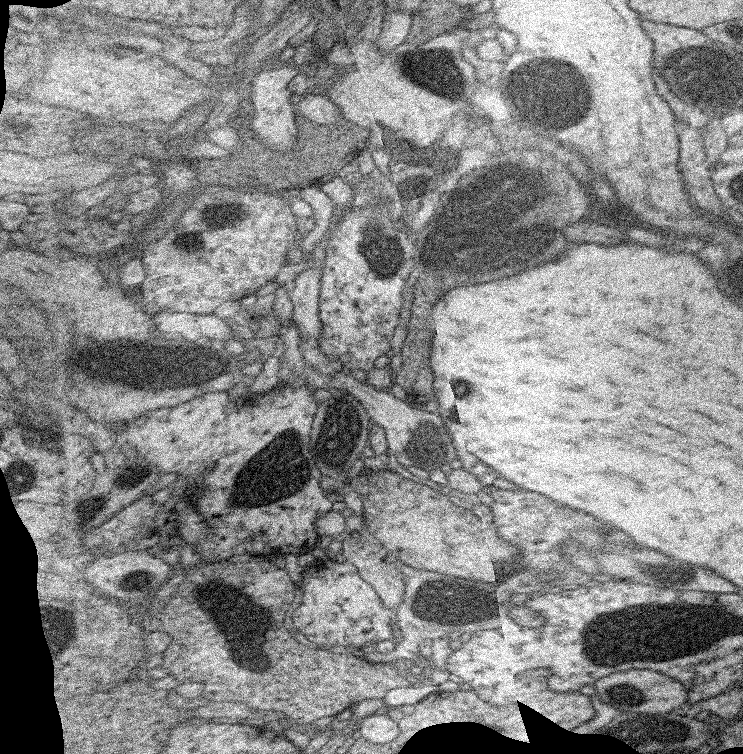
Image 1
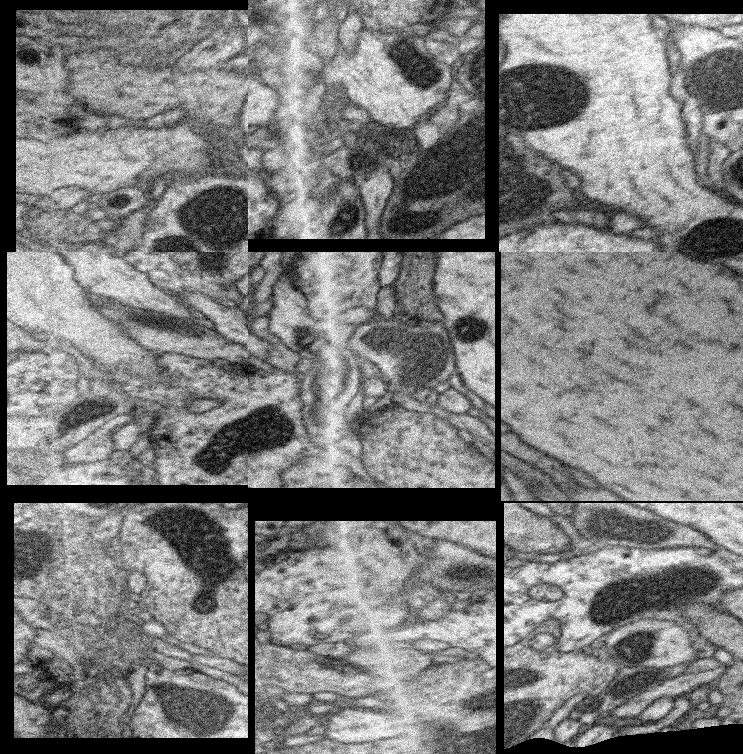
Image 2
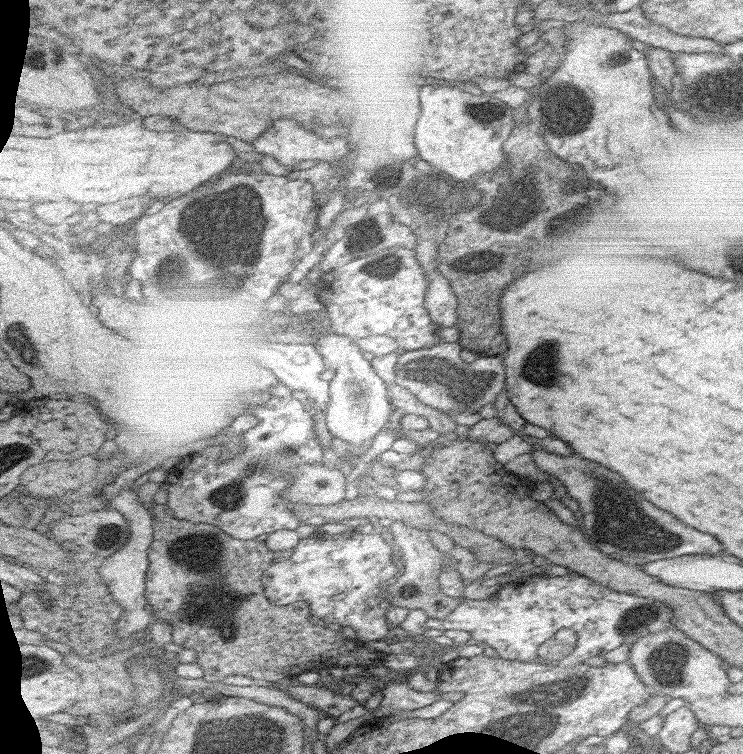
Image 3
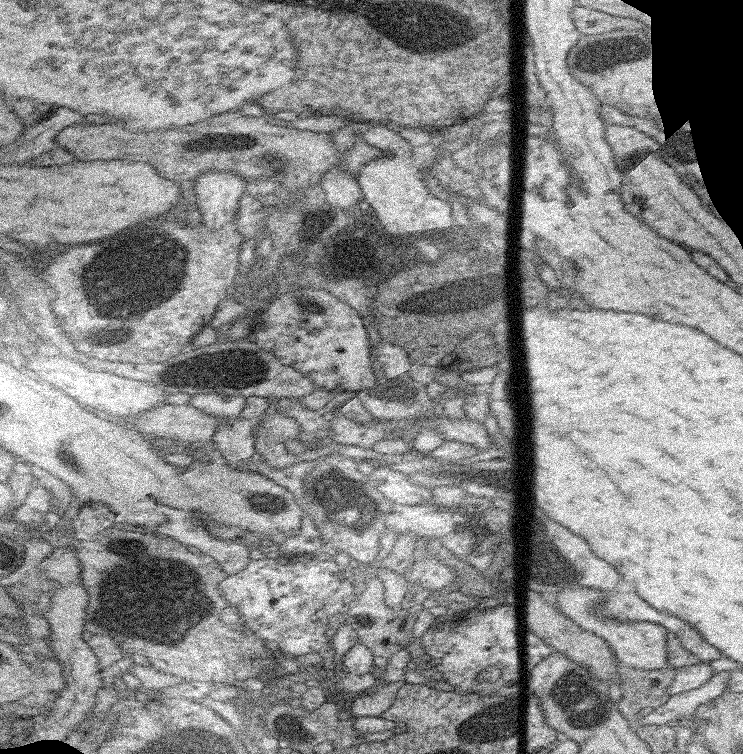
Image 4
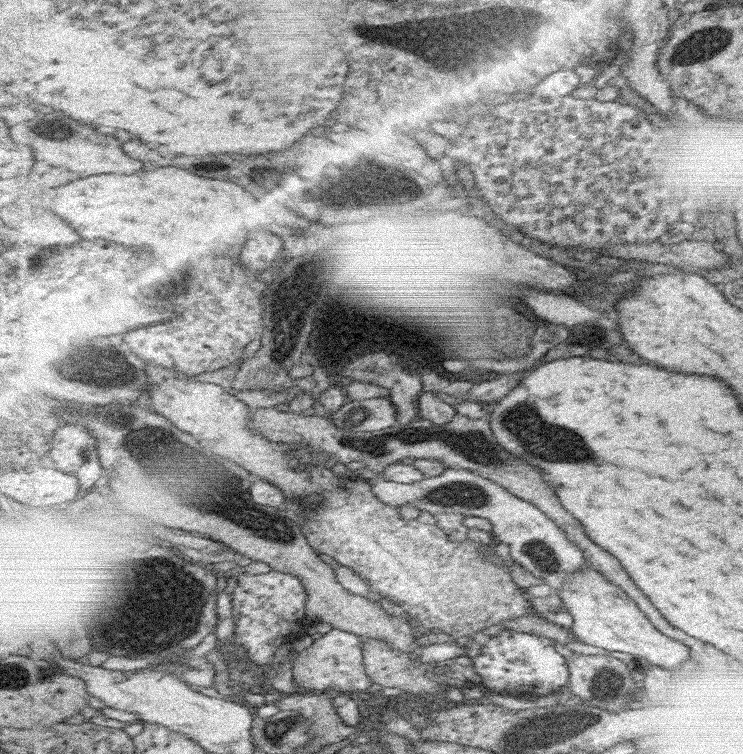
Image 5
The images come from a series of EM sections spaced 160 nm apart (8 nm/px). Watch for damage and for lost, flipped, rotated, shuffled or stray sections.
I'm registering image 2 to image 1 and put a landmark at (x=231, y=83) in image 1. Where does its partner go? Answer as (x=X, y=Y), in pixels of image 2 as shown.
(x=225, y=51)

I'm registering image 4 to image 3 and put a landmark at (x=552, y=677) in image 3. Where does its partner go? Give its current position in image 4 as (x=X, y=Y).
(x=480, y=708)

